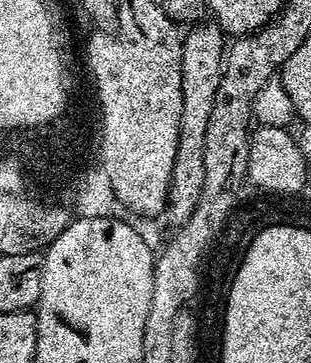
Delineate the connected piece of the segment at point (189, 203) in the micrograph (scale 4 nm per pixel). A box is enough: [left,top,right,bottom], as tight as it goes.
[164,22,226,228]

